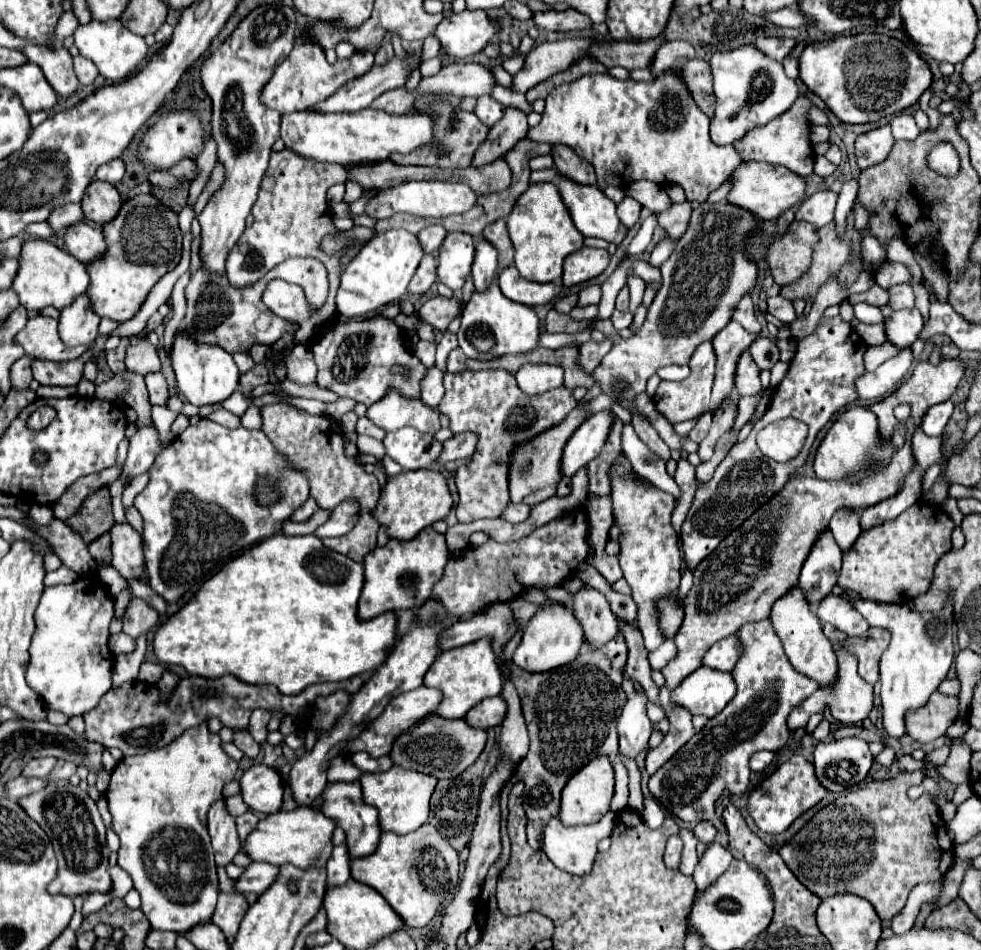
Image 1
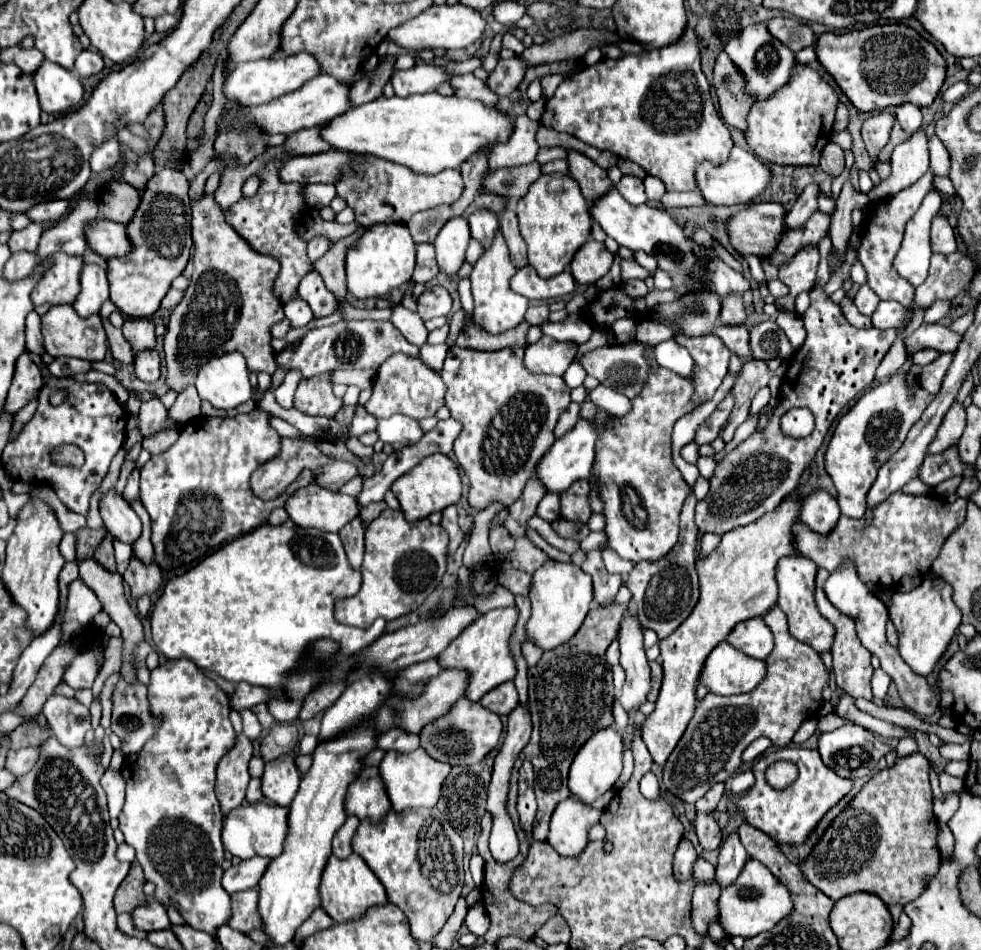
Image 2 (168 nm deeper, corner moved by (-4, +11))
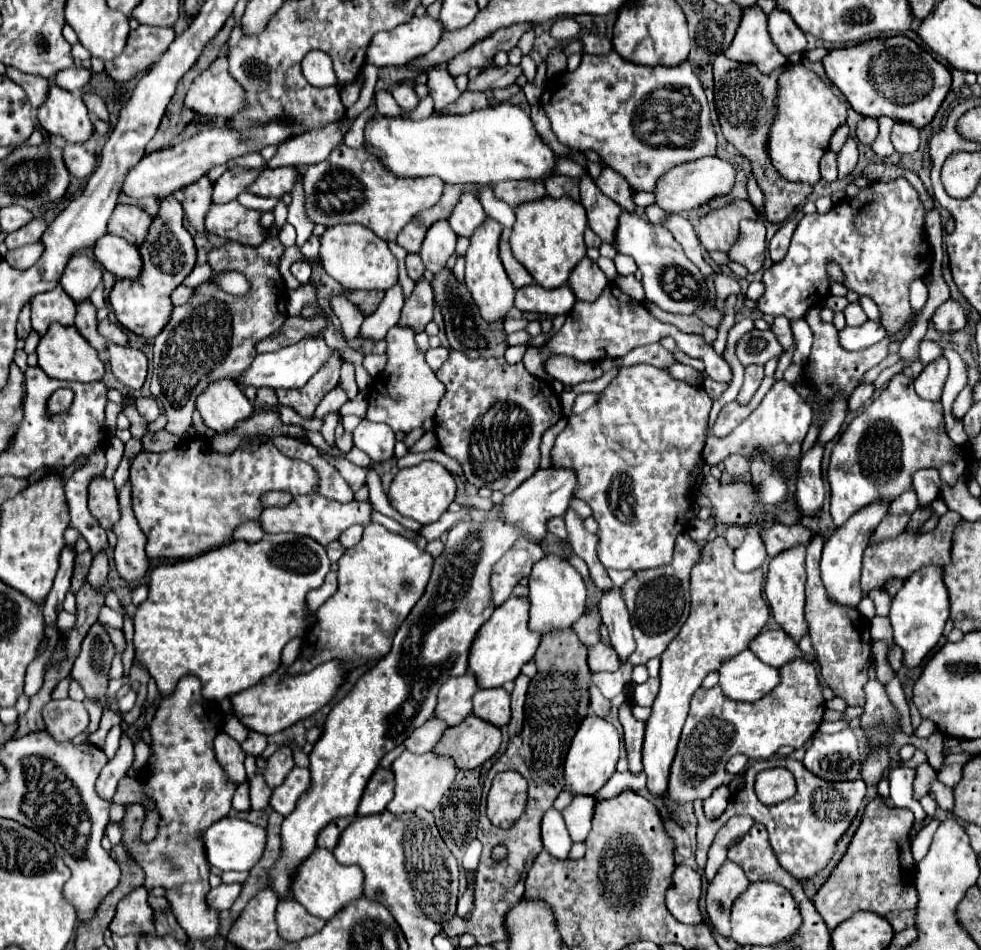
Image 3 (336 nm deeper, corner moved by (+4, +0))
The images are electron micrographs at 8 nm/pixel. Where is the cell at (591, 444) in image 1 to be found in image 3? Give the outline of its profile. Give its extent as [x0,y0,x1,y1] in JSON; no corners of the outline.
[272,469,576,899]

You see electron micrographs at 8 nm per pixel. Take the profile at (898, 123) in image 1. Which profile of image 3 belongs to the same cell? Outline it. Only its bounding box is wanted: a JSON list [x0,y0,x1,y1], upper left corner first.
[892,123,920,155]

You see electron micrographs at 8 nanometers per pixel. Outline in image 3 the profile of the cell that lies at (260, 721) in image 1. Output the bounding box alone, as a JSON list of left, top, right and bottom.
[242,731,268,757]

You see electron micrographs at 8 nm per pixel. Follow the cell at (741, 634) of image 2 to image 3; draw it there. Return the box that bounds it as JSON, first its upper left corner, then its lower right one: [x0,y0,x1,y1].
[750,629,812,667]

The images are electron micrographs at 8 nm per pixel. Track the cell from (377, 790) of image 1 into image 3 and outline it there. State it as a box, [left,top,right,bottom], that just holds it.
[388,751,458,813]

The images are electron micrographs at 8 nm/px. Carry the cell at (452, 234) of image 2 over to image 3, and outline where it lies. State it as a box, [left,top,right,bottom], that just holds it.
[420,221,456,273]

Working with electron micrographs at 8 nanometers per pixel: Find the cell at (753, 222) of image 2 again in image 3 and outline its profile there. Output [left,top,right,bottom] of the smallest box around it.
[698,199,756,251]

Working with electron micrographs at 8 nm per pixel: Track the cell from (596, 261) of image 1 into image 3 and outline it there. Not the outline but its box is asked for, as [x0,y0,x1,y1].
[568,257,608,301]

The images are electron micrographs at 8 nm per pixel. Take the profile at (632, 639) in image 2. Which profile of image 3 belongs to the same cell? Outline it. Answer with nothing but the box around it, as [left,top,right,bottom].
[600,585,634,663]

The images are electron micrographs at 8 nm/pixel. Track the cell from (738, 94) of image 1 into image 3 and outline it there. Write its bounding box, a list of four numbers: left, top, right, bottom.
[726,5,788,73]

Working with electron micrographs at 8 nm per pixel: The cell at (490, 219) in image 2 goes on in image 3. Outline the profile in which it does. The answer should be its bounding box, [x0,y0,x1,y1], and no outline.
[448,191,486,237]

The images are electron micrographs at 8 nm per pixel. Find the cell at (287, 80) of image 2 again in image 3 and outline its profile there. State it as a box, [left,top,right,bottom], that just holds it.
[184,71,244,117]

